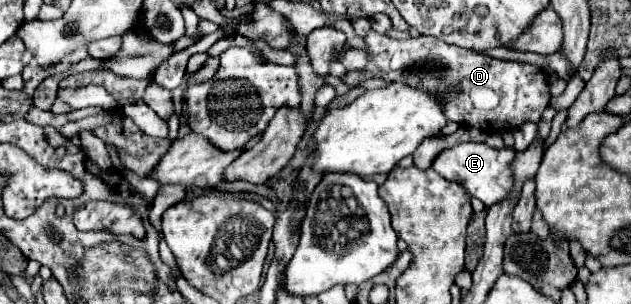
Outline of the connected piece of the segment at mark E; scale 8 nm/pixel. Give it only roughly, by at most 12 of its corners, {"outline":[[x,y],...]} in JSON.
{"outline":[[458,143],[432,169],[486,207],[508,197],[514,149]]}

